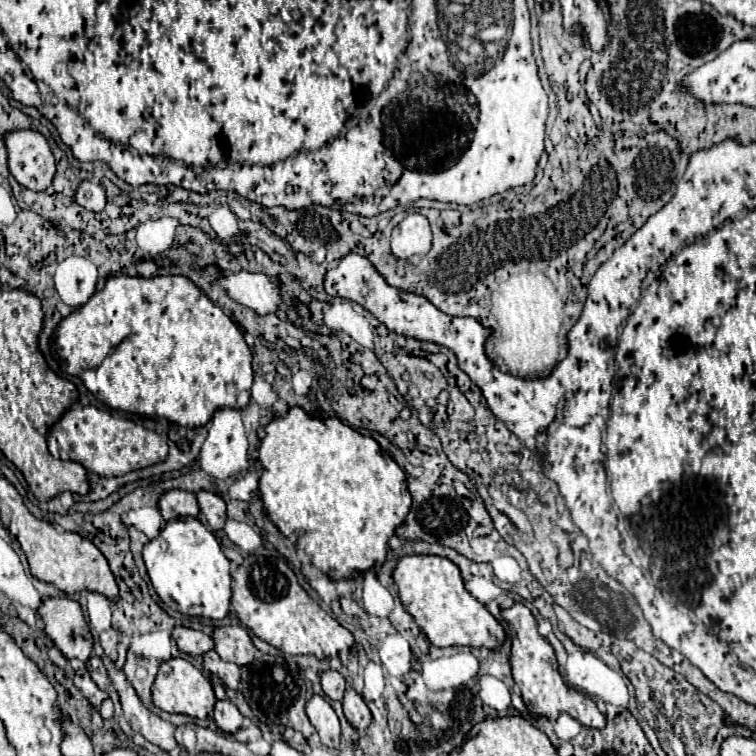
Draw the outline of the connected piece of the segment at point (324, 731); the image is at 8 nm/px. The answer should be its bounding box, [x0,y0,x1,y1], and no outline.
[306,694,340,748]

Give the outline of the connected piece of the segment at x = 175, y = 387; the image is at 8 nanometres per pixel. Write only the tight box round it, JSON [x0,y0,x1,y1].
[54,276,254,428]

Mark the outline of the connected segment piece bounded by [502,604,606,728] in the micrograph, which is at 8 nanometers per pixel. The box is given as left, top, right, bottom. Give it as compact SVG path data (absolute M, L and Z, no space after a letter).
M514 604L512 608L502 610L502 618L508 624L510 638L512 638L512 658L510 658L512 660L512 676L514 676L514 682L518 684L518 688L522 692L522 700L524 700L526 708L532 714L544 716L552 722L562 712L566 712L586 728L604 728L606 718L602 716L602 712L598 710L594 700L590 696L570 688L562 680L562 676L558 672L554 648L550 646L550 642L546 638L542 638L538 634L538 624L536 624L536 618L532 616L532 612L524 604Z

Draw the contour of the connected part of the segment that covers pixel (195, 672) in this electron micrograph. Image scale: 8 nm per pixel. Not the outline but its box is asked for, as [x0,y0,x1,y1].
[152,658,216,720]

